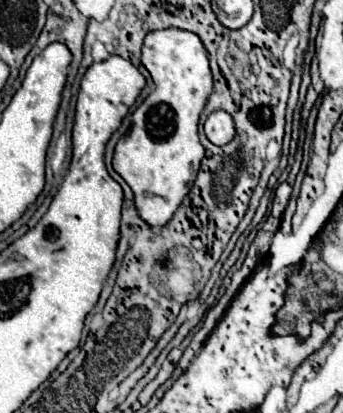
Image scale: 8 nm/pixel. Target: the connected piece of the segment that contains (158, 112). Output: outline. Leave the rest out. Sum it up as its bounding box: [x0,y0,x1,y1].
[112,29,212,227]

